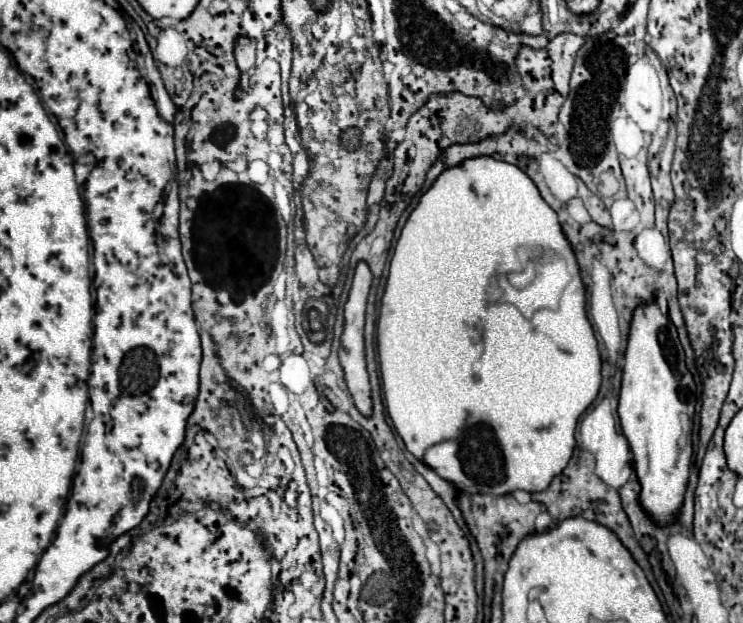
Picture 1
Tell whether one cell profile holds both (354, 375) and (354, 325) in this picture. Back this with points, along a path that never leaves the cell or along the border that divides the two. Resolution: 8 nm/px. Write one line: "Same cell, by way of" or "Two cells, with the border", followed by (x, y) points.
Same cell, by way of (356, 350)

